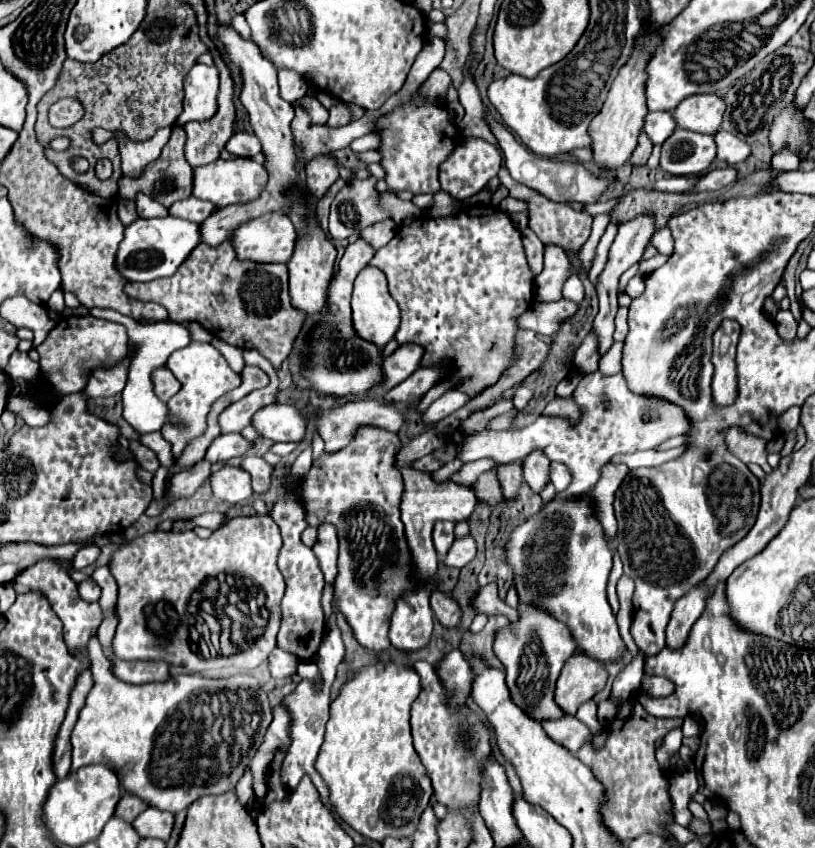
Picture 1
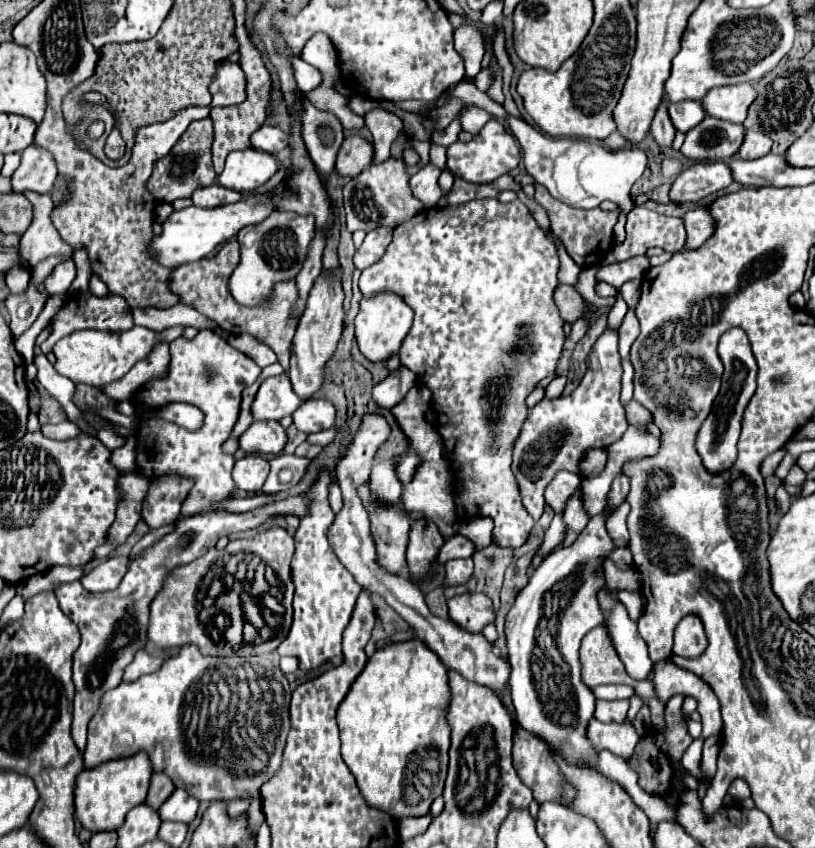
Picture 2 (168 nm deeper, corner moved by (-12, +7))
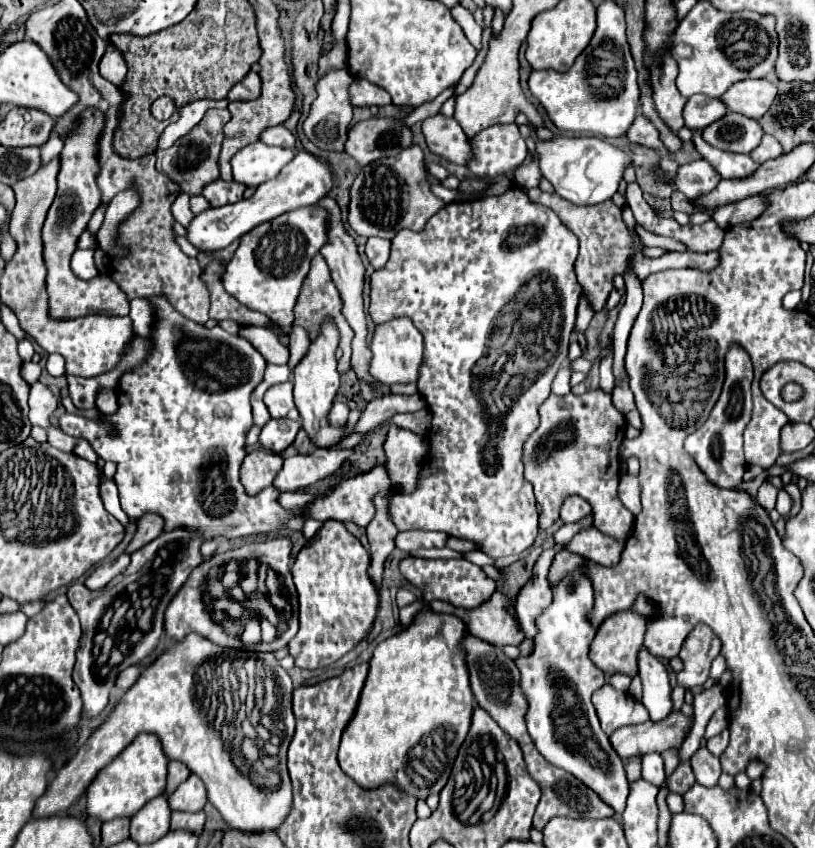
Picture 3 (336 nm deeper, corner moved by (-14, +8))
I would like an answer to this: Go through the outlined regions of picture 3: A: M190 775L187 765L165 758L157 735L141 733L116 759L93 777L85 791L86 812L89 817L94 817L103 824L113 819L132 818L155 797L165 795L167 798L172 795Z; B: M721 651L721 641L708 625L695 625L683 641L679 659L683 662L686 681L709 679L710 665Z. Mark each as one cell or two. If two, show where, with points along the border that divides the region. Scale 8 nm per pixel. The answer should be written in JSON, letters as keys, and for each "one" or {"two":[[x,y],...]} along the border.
{"A":{"two":[[169,760],[166,765],[163,794]]},"B":"one"}

